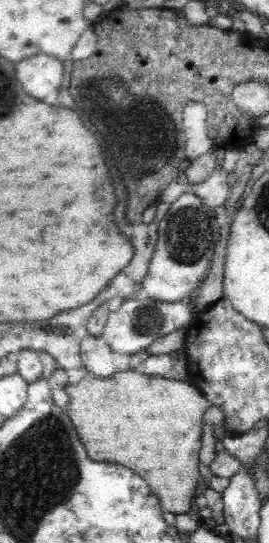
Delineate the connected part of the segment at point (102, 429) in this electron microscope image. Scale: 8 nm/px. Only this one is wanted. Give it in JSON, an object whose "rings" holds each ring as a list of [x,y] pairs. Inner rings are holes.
{"rings":[[[129,368],[127,371],[116,370],[109,377],[100,377],[89,370],[78,383],[68,383],[65,391],[69,403],[64,411],[72,420],[80,442],[86,446],[90,460],[118,462],[130,470],[136,470],[136,474],[146,478],[146,484],[160,500],[163,512],[174,515],[189,512],[192,498],[196,497],[194,488],[200,478],[200,426],[205,412],[213,406],[198,387],[192,386],[187,380],[145,375]]]}

